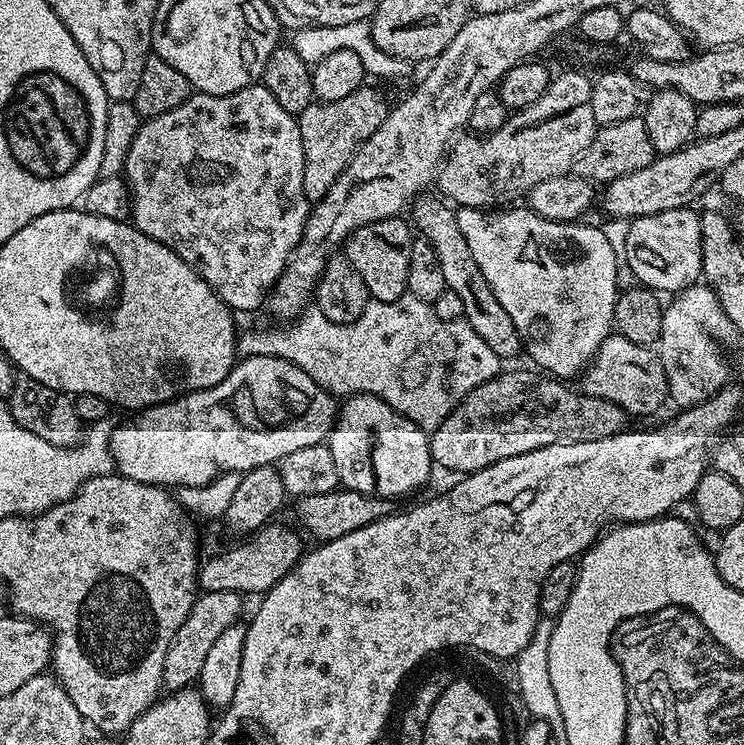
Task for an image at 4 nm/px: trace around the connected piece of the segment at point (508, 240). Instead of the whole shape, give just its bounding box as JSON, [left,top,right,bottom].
[457,206,618,378]

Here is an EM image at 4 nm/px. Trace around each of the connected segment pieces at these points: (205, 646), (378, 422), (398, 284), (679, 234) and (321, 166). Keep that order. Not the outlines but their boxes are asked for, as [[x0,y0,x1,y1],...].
[[164,592,245,692],[326,392,434,498],[344,217,414,303],[626,207,702,294],[298,86,389,203]]

